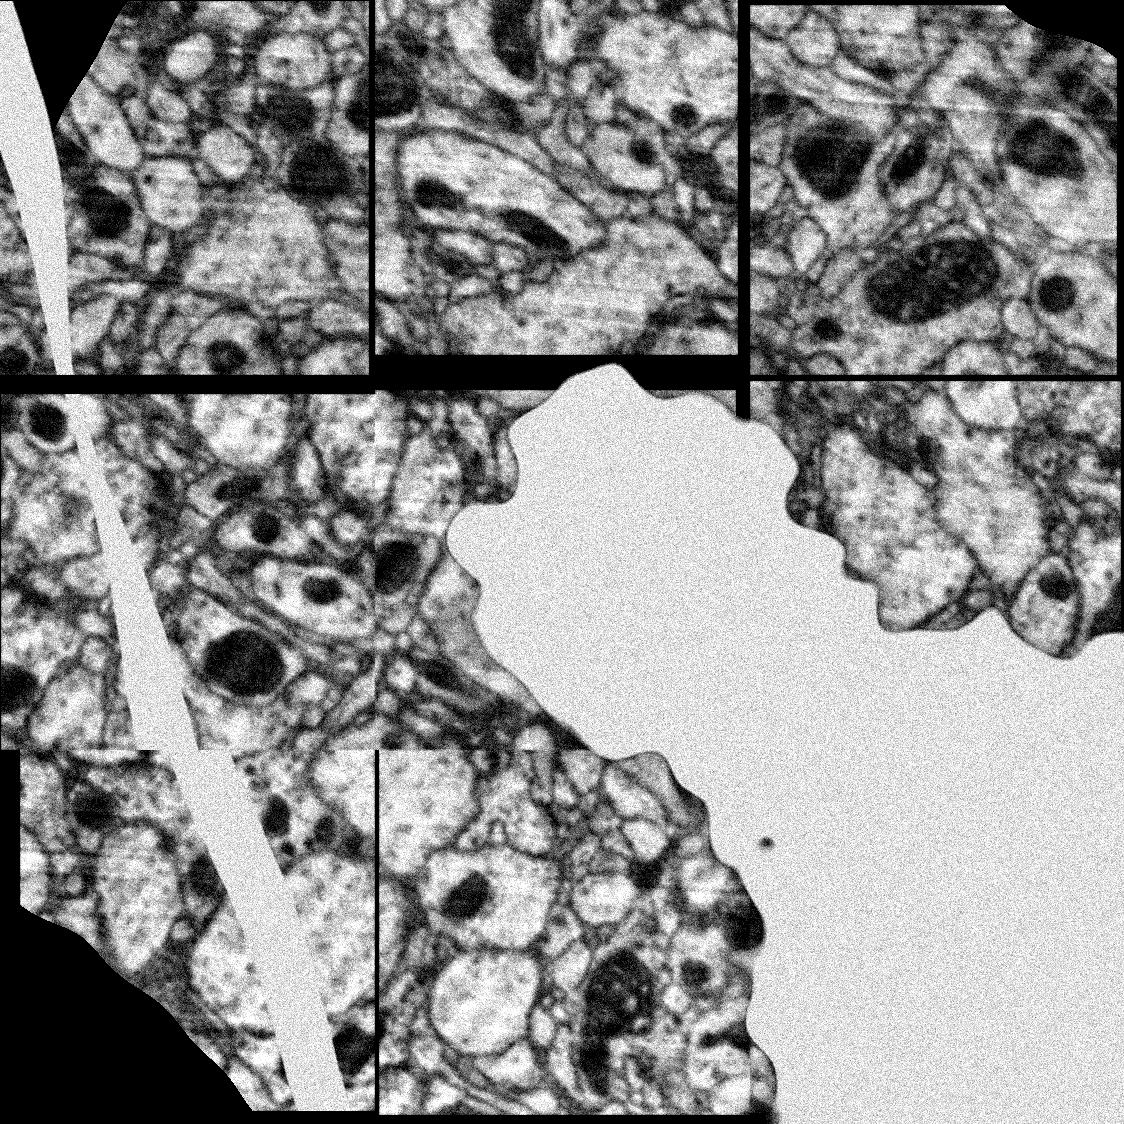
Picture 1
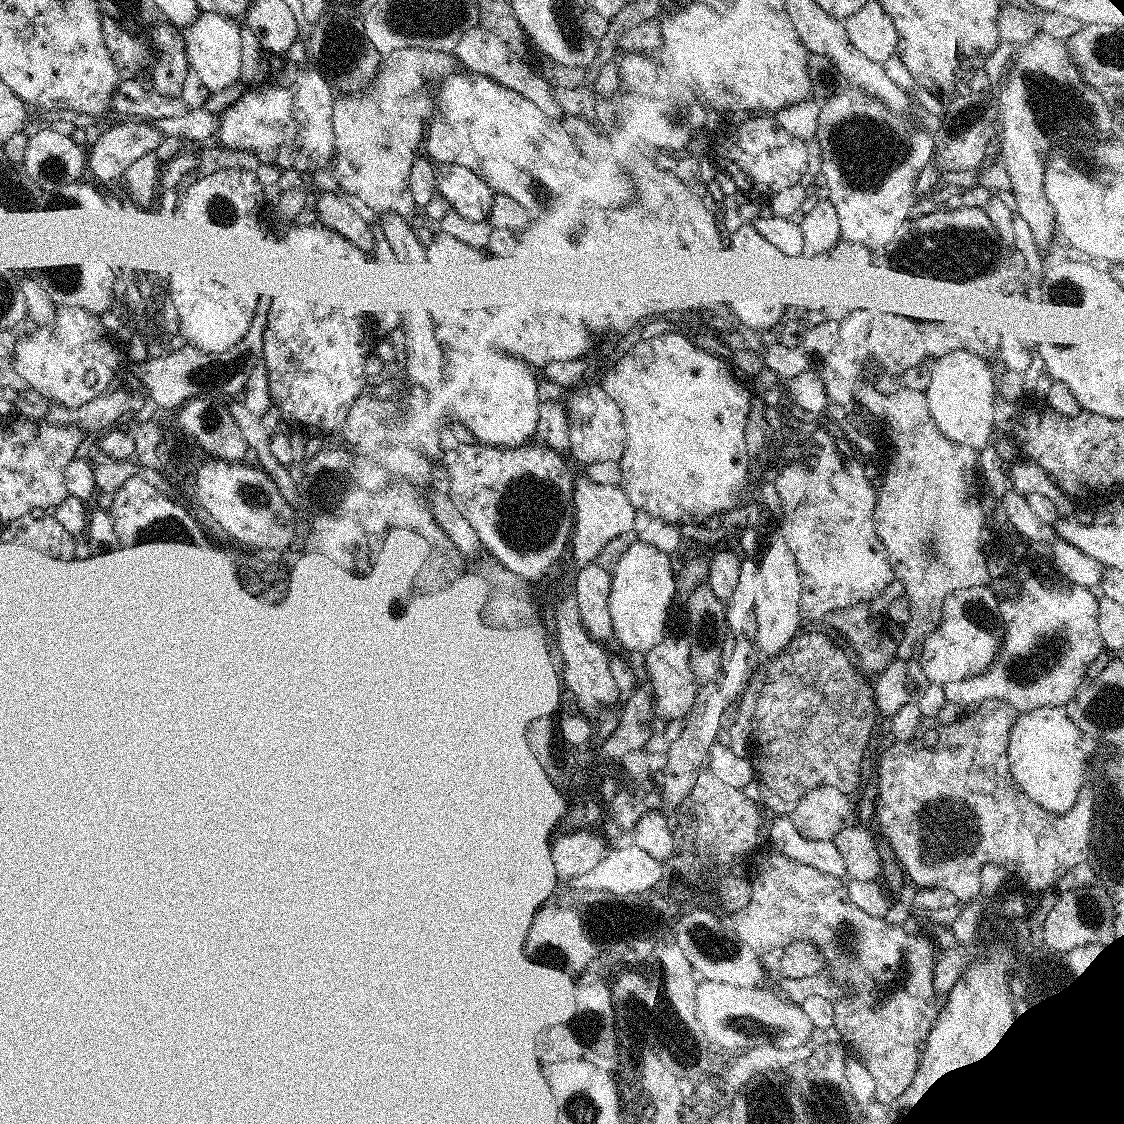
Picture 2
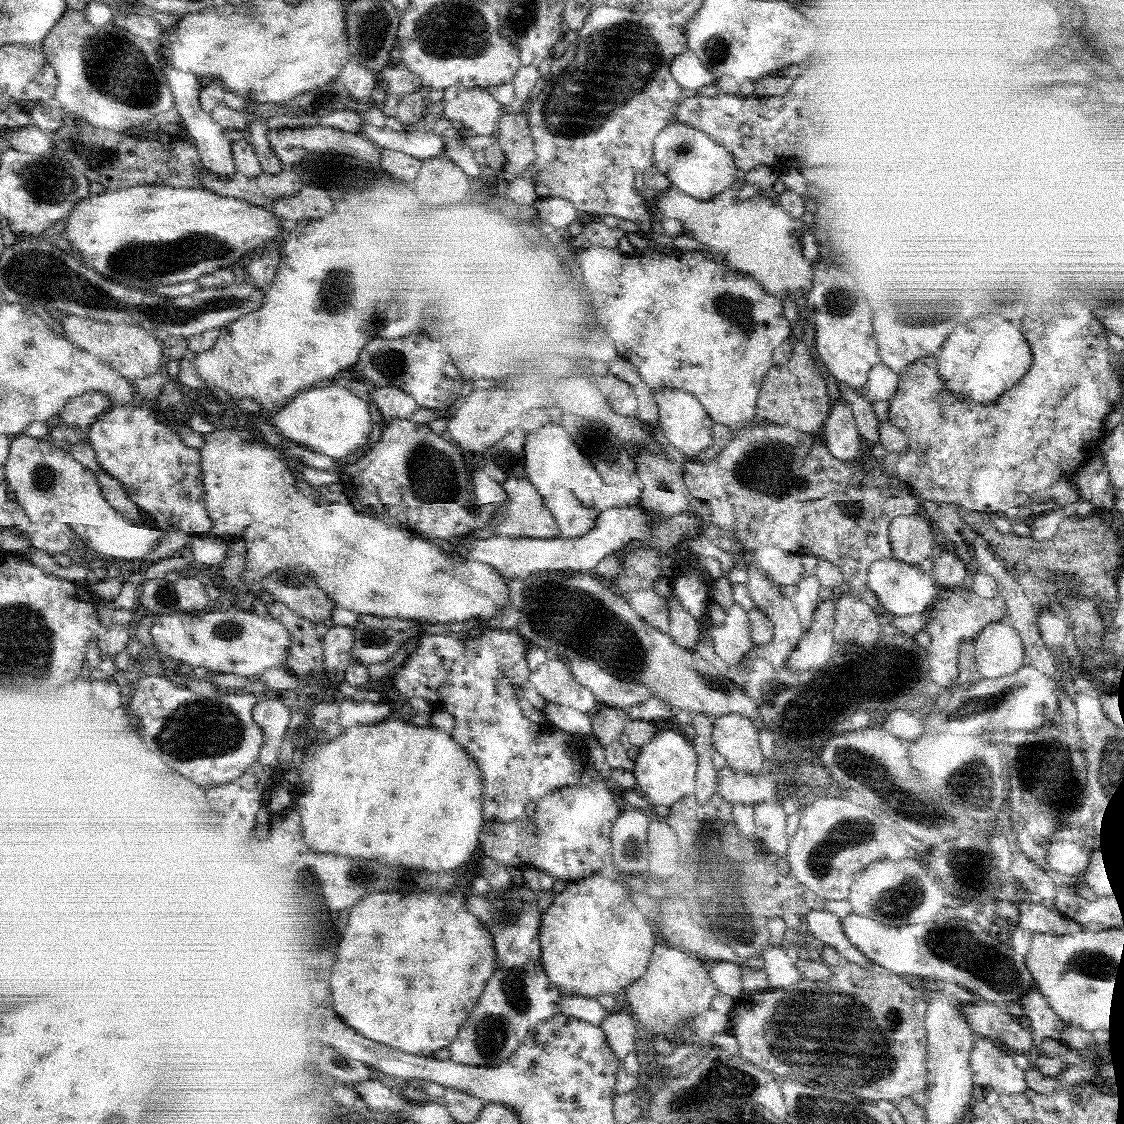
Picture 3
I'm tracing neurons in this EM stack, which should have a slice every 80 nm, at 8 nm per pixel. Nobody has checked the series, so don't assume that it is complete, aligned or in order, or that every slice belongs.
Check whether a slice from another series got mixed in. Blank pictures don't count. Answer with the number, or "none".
none

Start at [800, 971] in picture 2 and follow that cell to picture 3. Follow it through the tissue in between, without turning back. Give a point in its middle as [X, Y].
[999, 653]

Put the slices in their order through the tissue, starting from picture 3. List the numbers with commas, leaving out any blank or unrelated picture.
3, 1, 2

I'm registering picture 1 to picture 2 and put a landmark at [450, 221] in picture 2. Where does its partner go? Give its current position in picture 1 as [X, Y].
[463, 281]

